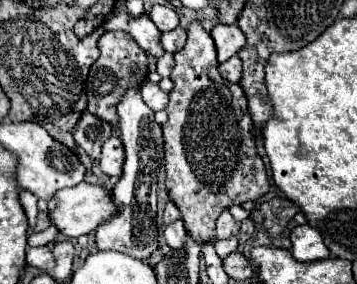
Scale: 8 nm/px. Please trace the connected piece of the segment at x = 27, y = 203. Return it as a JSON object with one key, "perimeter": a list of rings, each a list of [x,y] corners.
{"perimeter":[[[20,191],[20,205],[22,205],[22,209],[24,209],[26,217],[28,217],[30,229],[34,229],[34,225],[36,225],[36,215],[38,215],[36,201],[38,201],[38,197],[36,197],[34,193],[30,193],[30,191]]]}

